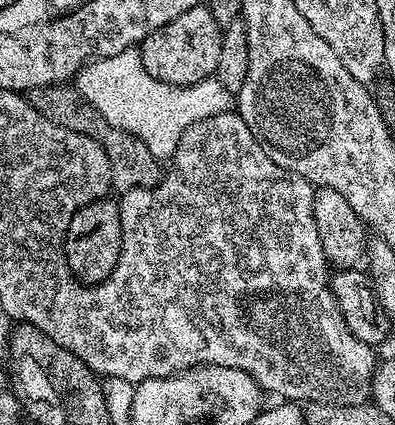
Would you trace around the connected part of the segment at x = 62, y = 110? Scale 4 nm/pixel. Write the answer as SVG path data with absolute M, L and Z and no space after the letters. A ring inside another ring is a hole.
M69 83L52 84L33 88L24 95L28 103L48 118L49 122L64 126L64 130L87 135L106 151L110 163L110 183L115 193L131 192L134 188L151 189L162 179L163 165L152 154L152 150L148 150L148 146L140 142L140 138L128 134L128 130L120 130L112 126L112 122L108 122L108 118L104 118L104 114L100 114L96 106L92 106L79 94L77 87Z

